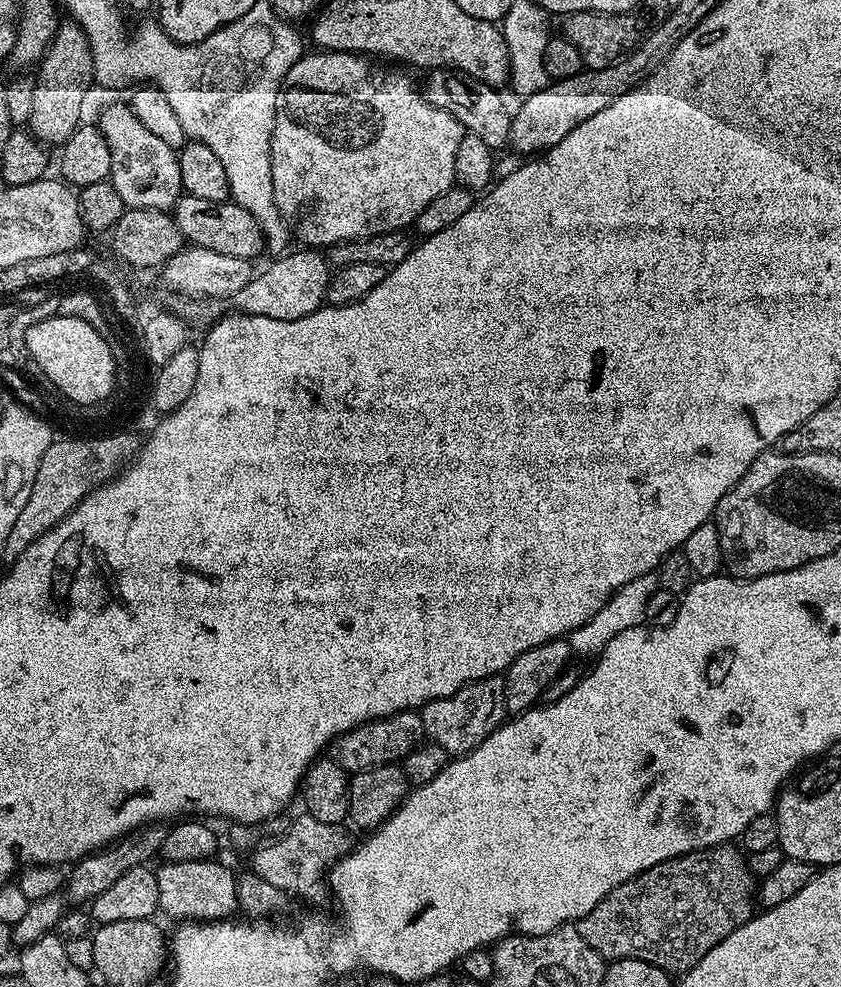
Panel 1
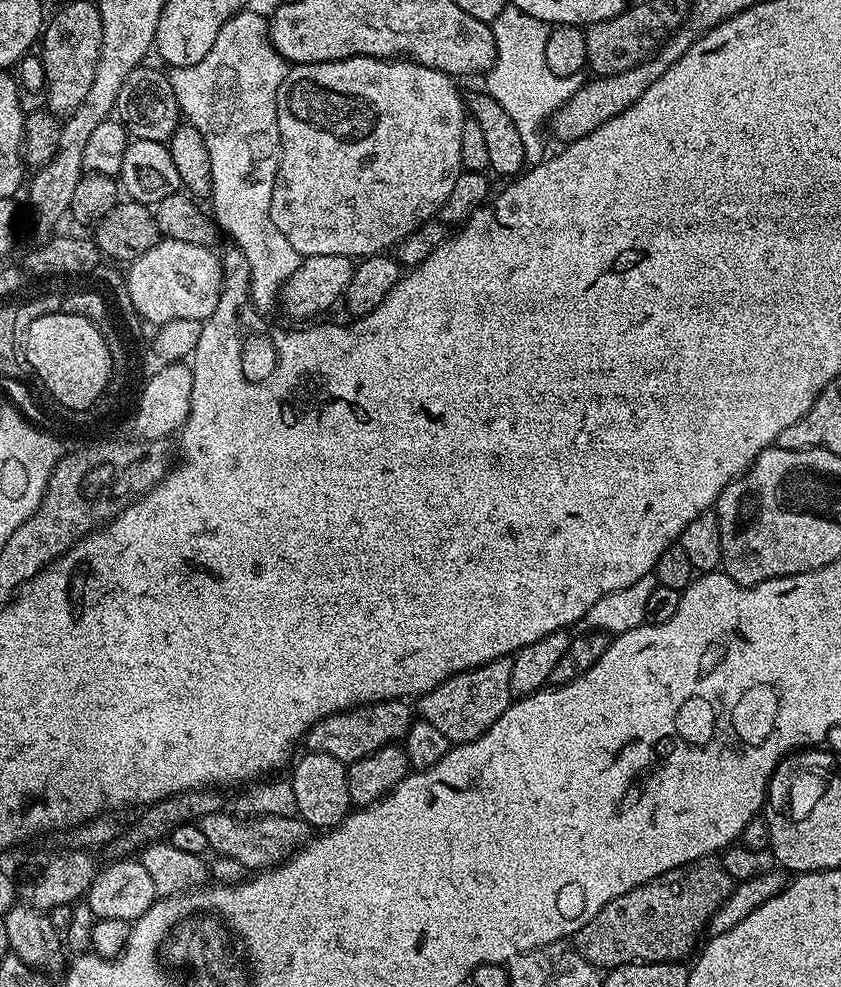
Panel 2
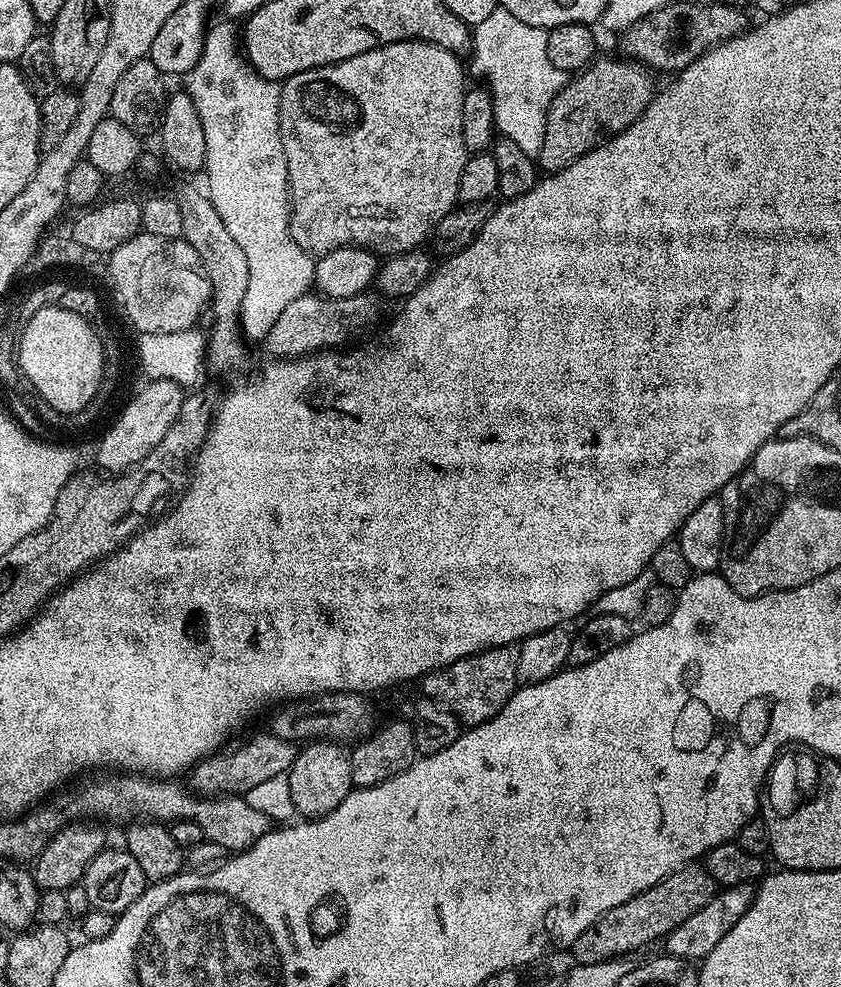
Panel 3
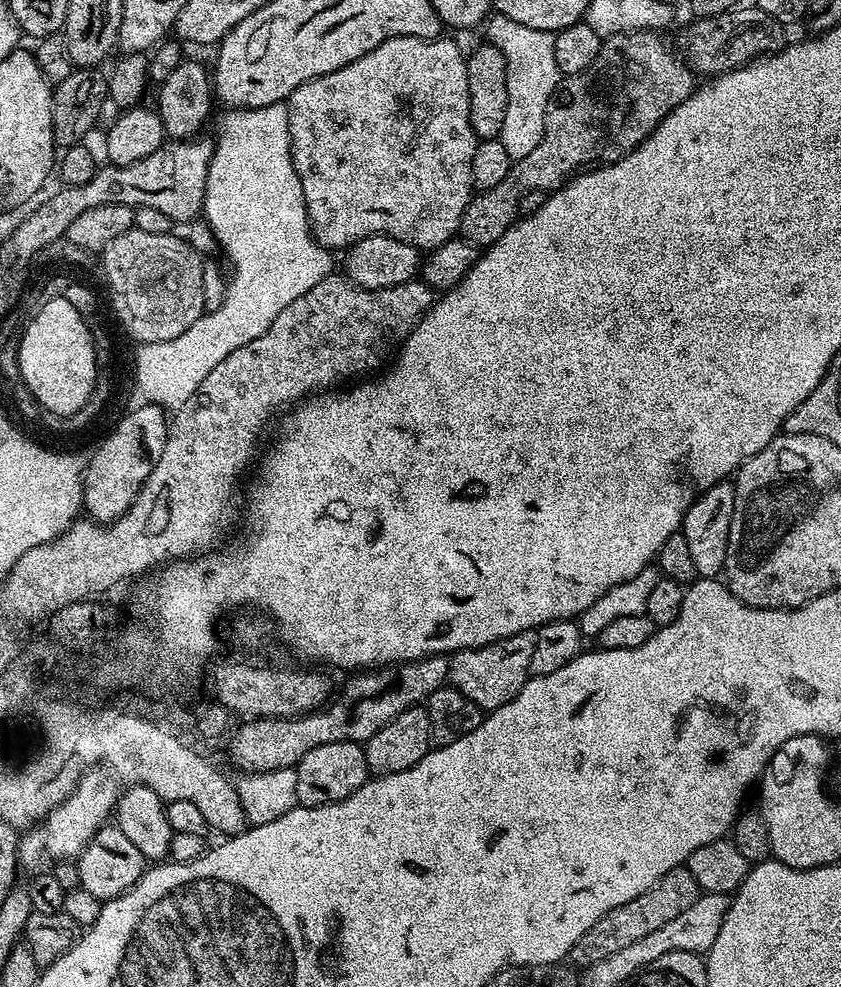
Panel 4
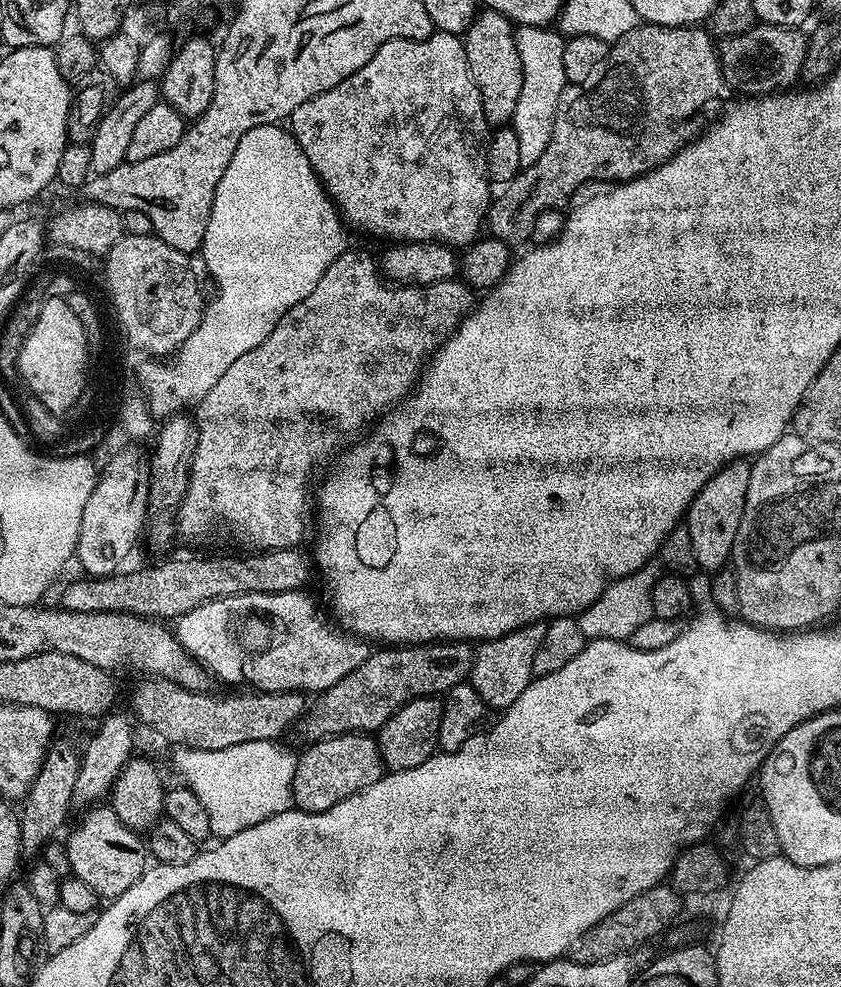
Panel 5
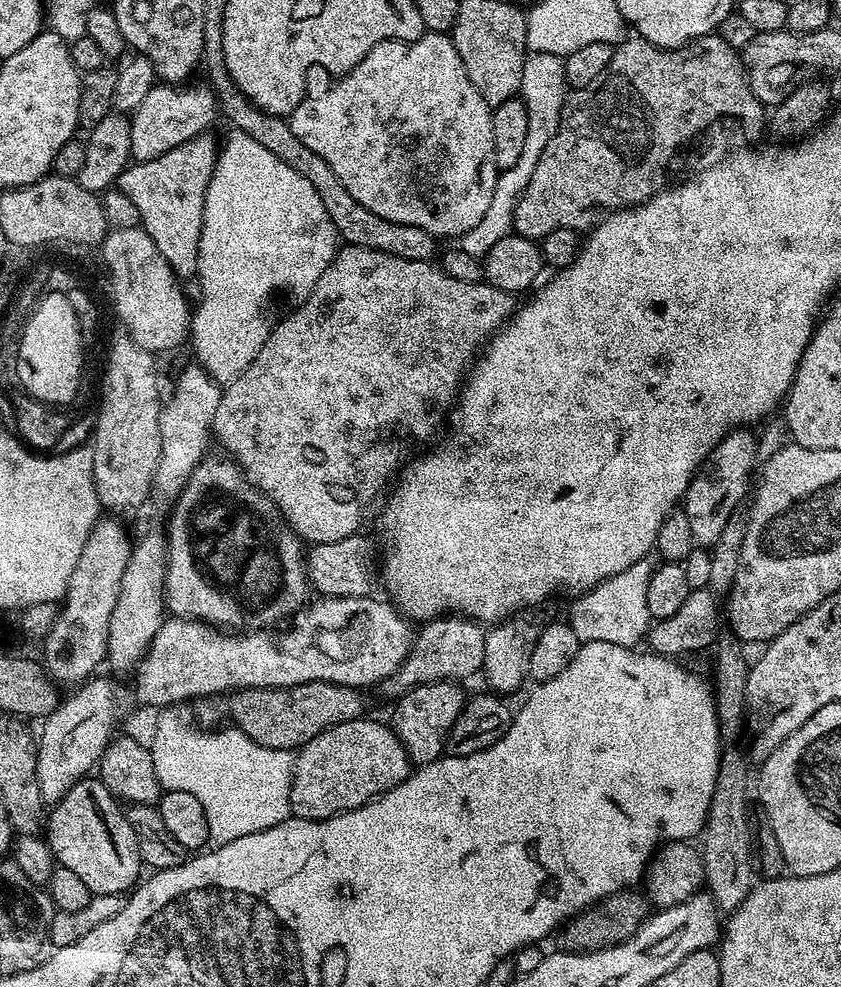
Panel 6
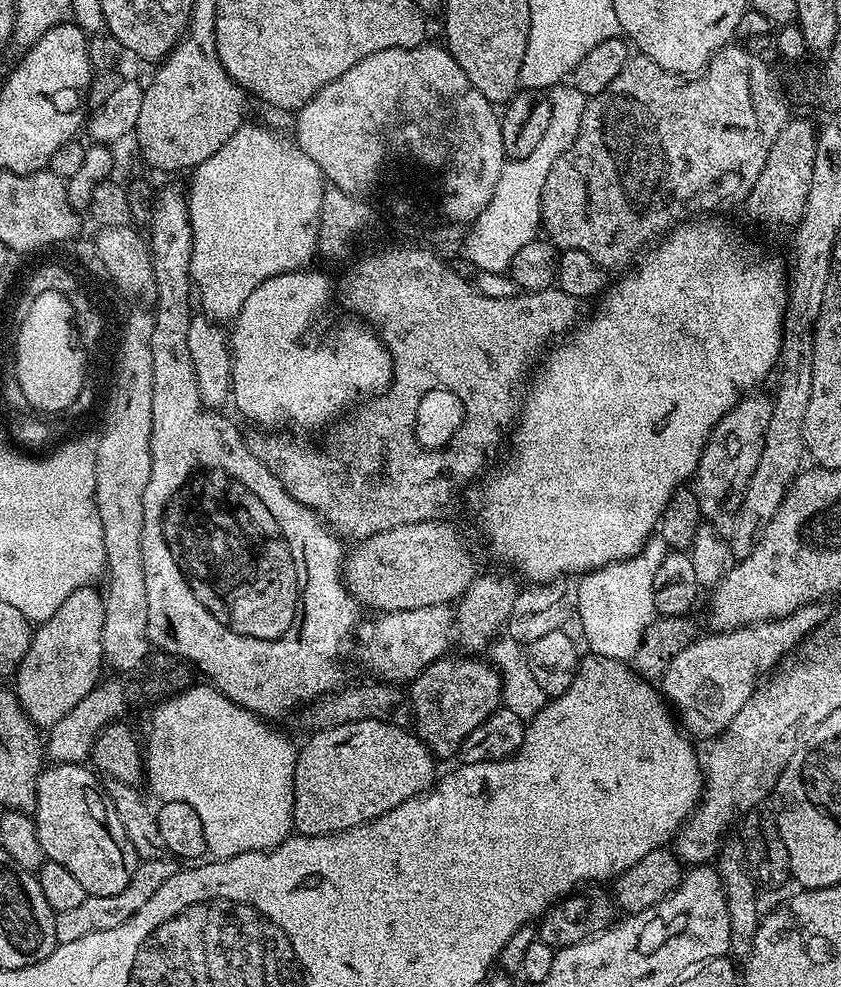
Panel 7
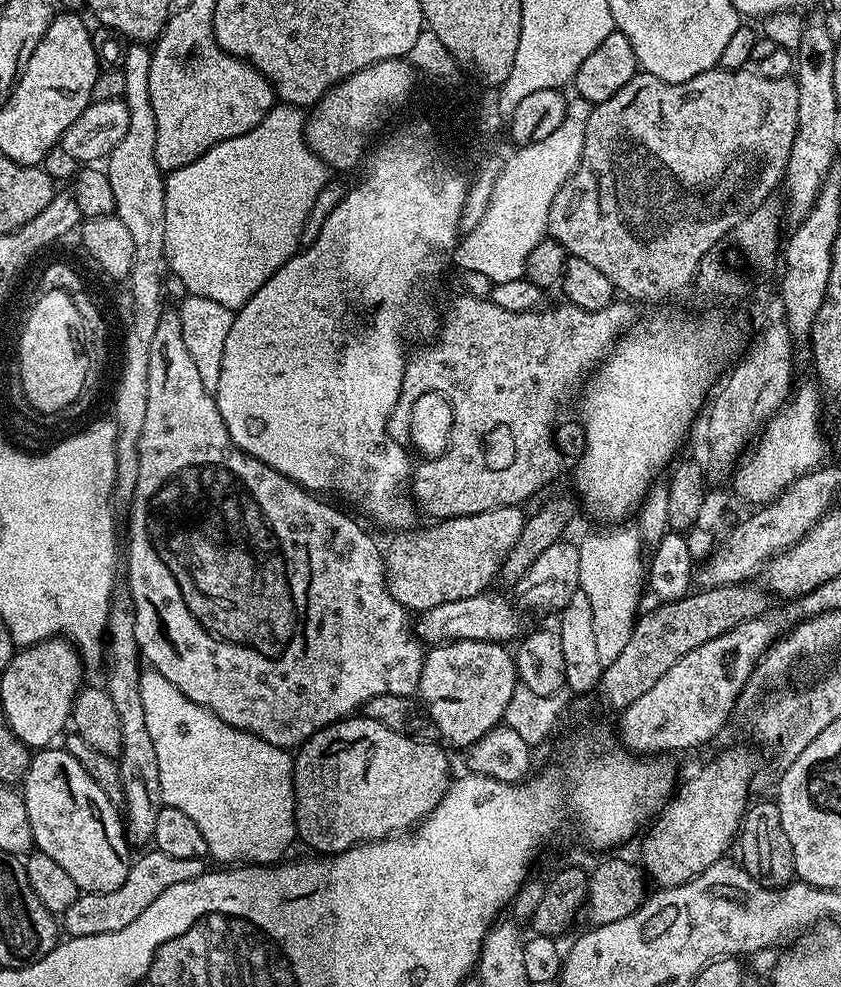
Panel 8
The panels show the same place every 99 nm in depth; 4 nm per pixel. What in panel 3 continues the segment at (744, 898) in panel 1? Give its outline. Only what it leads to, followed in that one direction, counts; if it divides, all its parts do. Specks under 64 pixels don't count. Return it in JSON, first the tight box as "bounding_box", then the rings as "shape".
{"bounding_box":[570,862,718,964],"shape":[[[696,862],[686,864],[671,872],[666,878],[662,878],[662,882],[650,886],[650,890],[642,890],[642,894],[630,898],[630,902],[622,902],[622,906],[614,906],[614,910],[606,910],[602,914],[602,918],[598,918],[598,922],[594,922],[589,928],[582,930],[582,934],[578,934],[578,938],[571,946],[570,955],[573,956],[573,961],[576,964],[593,964],[632,954],[628,952],[636,952],[639,948],[654,943],[655,940],[656,943],[663,941],[664,937],[669,936],[674,930],[674,926],[686,922],[686,918],[690,918],[690,914],[694,914],[694,910],[702,910],[702,906],[706,906],[706,902],[710,902],[710,898],[717,890],[718,885],[712,879],[712,875],[708,873],[707,868]]]}

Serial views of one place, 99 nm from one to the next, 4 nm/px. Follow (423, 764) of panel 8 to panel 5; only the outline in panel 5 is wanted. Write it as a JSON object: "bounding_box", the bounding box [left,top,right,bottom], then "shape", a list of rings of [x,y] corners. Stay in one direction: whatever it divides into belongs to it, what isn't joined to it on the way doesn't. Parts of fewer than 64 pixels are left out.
{"bounding_box":[292,732,386,812],"shape":[[[362,732],[331,736],[309,743],[305,748],[308,749],[297,755],[292,783],[293,805],[302,812],[330,810],[330,806],[342,802],[342,798],[350,798],[350,794],[358,794],[358,790],[374,786],[386,771],[379,743]]]}

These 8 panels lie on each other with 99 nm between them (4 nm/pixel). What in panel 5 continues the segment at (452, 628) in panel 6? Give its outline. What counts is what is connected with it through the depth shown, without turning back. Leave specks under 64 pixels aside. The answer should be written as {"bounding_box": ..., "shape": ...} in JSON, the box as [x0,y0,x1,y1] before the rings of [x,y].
{"bounding_box":[298,640,474,742],"shape":[[[438,640],[431,644],[405,644],[403,646],[384,646],[381,652],[373,651],[358,666],[358,670],[350,670],[342,682],[334,682],[325,692],[319,693],[316,700],[307,705],[306,711],[298,721],[300,736],[304,742],[325,740],[331,736],[341,736],[347,732],[362,732],[365,734],[379,733],[380,728],[406,702],[423,696],[443,697],[454,686],[465,683],[472,670],[474,648],[471,643],[462,640]]]}

